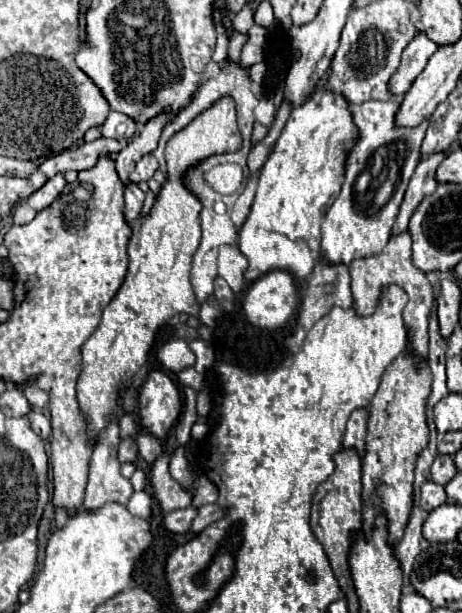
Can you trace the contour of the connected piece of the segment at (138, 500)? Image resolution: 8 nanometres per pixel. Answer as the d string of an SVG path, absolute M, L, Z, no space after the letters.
M140 491L140 493L134 493L128 501L128 511L140 519L148 519L150 517L150 495L146 491Z

